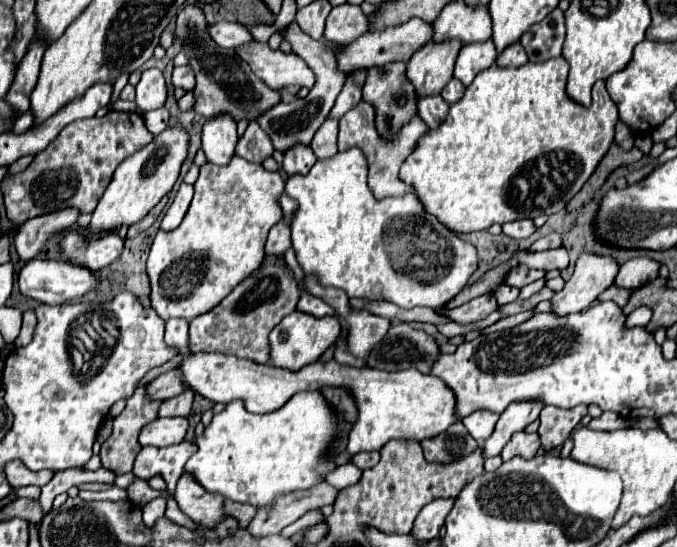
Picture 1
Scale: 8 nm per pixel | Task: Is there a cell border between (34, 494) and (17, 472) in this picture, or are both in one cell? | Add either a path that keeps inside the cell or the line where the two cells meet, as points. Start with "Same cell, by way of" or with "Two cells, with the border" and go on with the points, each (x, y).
Two cells, with the border (12, 490), (14, 488), (19, 488), (22, 486), (29, 486), (30, 484), (35, 484), (41, 487)

